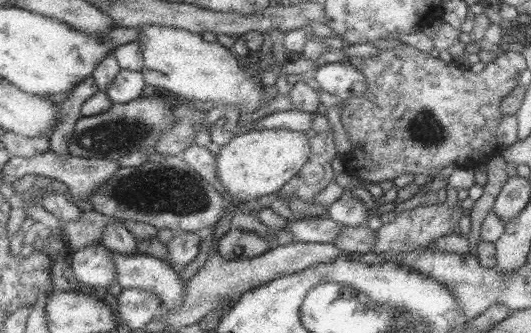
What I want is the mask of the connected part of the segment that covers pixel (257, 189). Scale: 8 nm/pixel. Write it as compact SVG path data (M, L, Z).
M260 129L248 131L230 138L229 142L220 146L215 154L216 179L220 181L224 193L230 196L230 202L252 203L265 194L274 194L300 171L310 155L309 137L303 132L288 131L288 129Z

